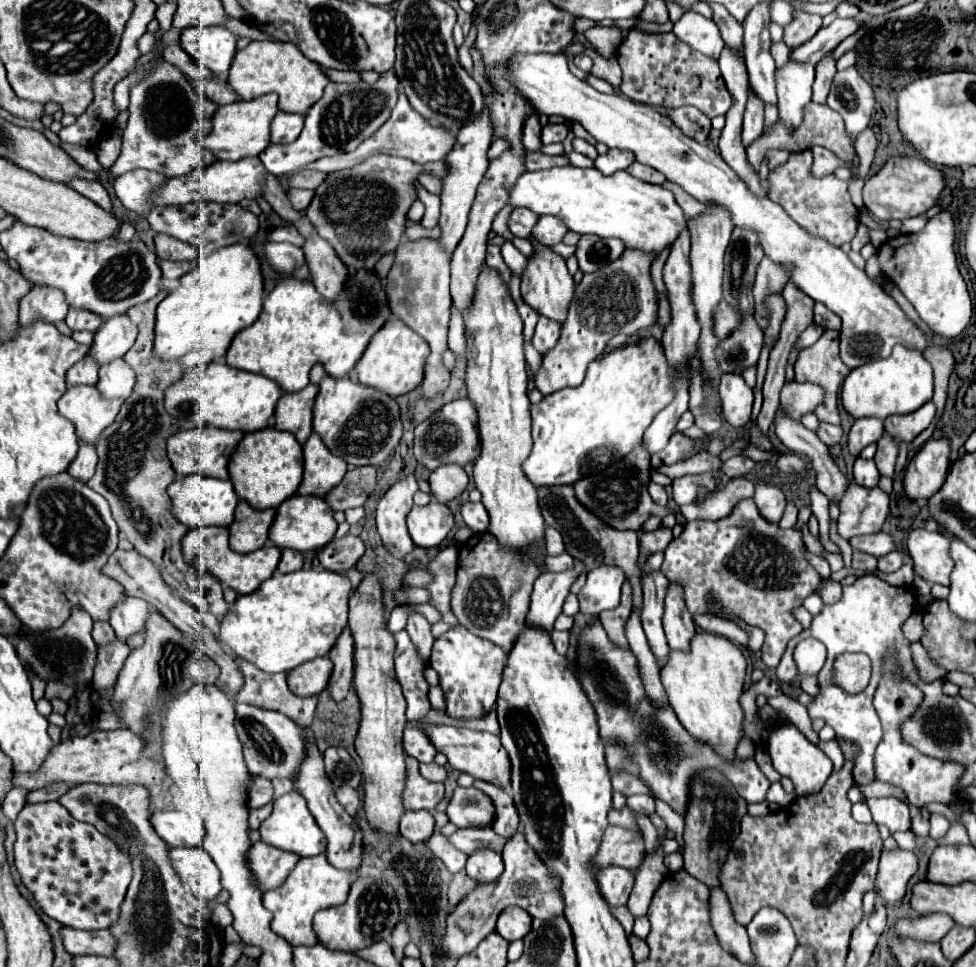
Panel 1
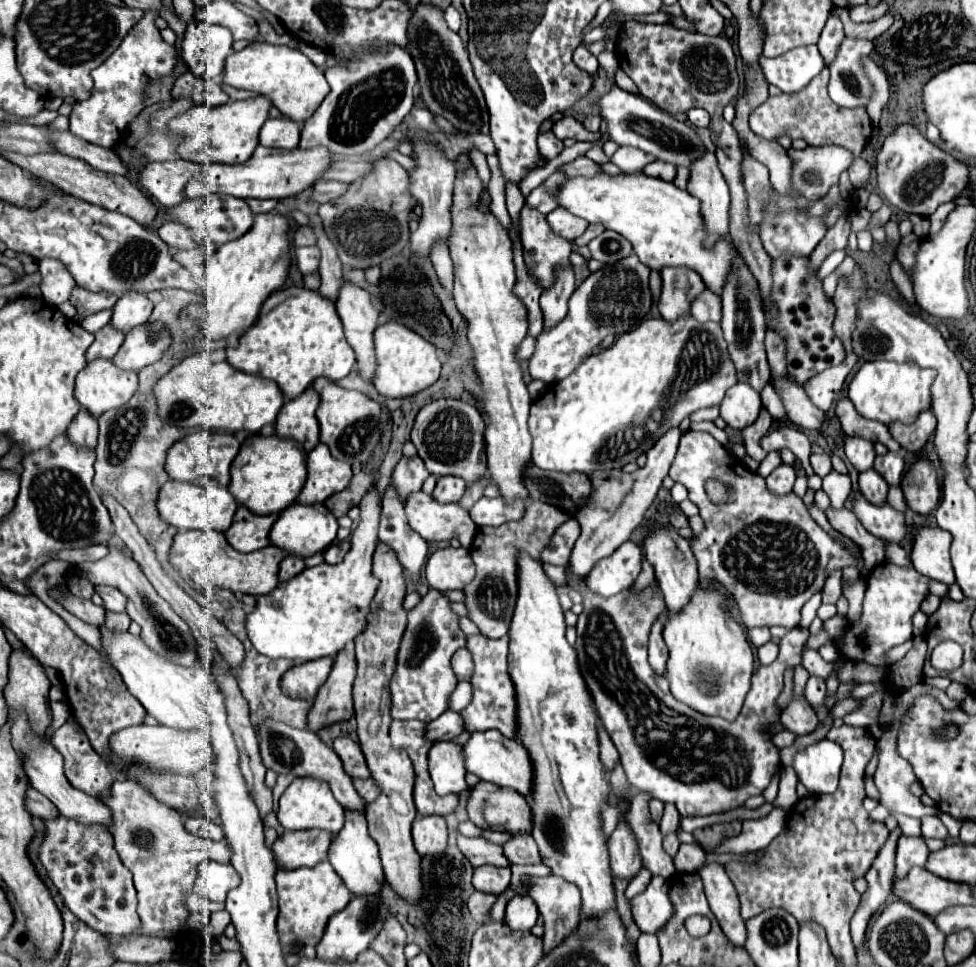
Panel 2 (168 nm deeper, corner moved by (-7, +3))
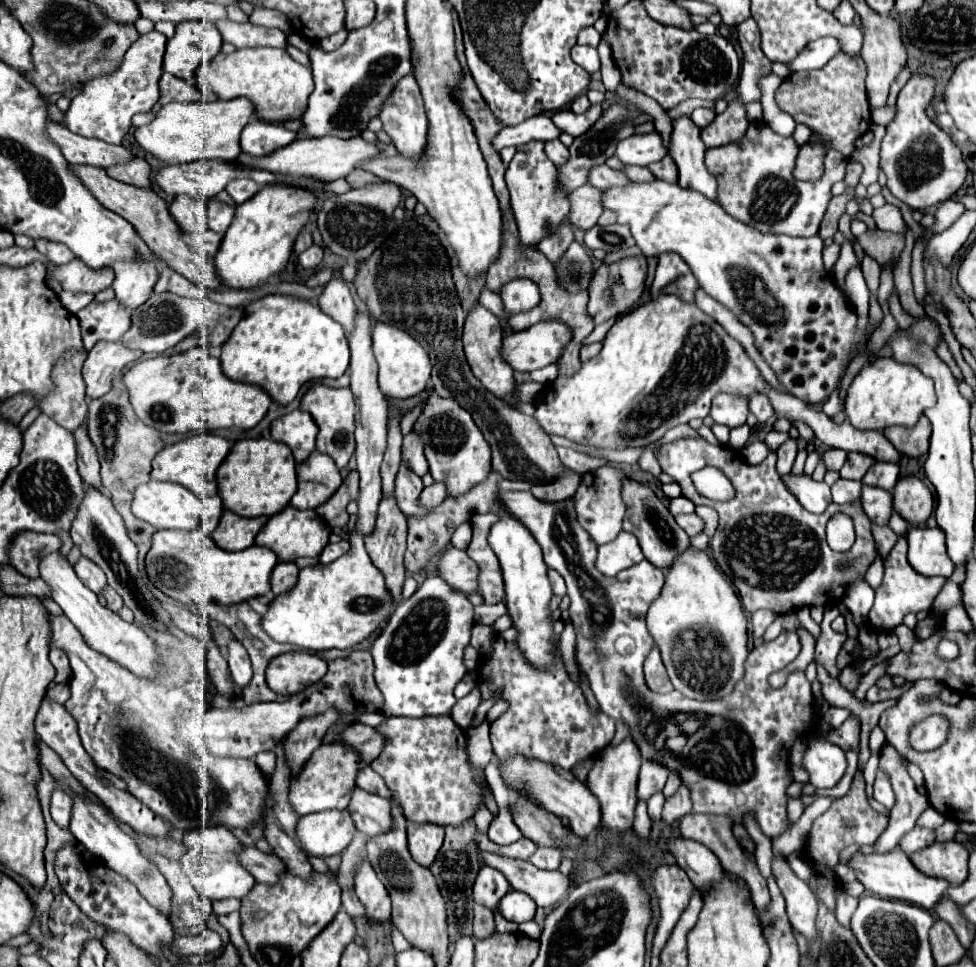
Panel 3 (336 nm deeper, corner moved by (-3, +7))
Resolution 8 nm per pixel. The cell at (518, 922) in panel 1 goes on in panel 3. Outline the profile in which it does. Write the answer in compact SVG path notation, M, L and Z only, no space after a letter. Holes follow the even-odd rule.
M510 890L506 892L506 896L500 900L498 904L498 912L506 918L506 920L512 920L512 922L528 922L534 918L534 912L536 912L536 904L534 900L524 894L524 892L518 892L518 890Z

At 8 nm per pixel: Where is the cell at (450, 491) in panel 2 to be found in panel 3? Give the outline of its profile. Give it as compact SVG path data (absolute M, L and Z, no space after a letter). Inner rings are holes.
M434 482L432 486L426 486L418 498L418 504L422 508L436 508L438 504L442 504L442 500L446 498L446 486L440 482Z

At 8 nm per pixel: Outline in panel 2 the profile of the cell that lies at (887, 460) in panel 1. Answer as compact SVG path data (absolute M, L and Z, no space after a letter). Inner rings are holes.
M888 452L882 456L876 456L874 460L874 470L888 480L888 484L898 484L904 472L904 460L898 452Z

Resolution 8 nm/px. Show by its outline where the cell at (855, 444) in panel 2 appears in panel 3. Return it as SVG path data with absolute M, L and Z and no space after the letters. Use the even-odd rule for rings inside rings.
M850 452L846 464L840 470L842 478L848 480L862 480L862 476L868 472L868 468L874 464L874 460L866 454L858 454L858 452Z

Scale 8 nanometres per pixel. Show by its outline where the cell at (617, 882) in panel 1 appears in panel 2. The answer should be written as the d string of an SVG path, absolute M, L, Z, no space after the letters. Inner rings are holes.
M618 824L610 834L610 866L614 876L620 880L632 880L642 868L638 846L634 844L634 836L630 836L630 828L626 828L626 824Z

